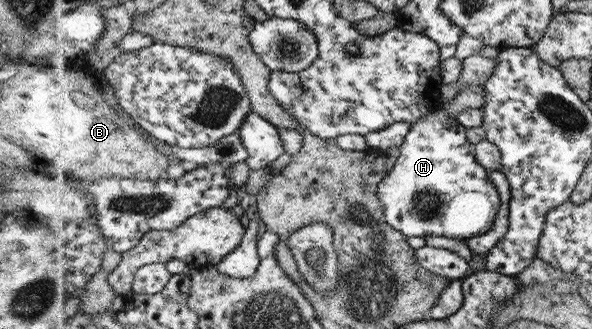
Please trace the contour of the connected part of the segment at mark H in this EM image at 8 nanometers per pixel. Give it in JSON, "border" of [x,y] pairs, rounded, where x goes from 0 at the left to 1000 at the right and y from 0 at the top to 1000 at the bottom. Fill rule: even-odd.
{"border":[[[752,325],[738,328],[735,337],[726,337],[725,347],[708,359],[701,374],[694,377],[693,398],[684,413],[681,435],[676,441],[676,468],[669,483],[667,502],[660,520],[645,544],[644,562],[639,565],[637,590],[644,602],[645,626],[650,632],[652,675],[671,702],[679,705],[686,720],[716,720],[728,714],[747,714],[762,726],[785,729],[799,717],[811,717],[829,696],[834,684],[841,641],[846,635],[846,596],[834,553],[828,544],[826,520],[814,505],[806,486],[804,441],[792,432],[787,416],[787,392],[782,380],[765,356],[752,331]]]}

